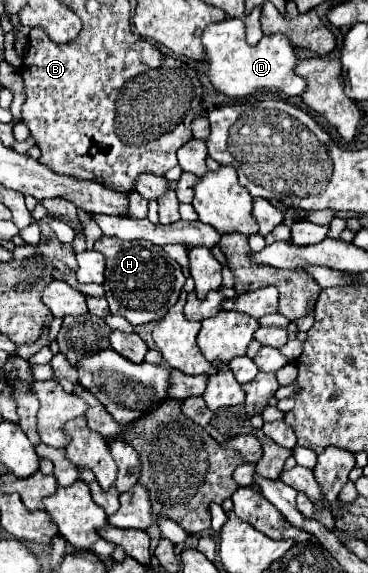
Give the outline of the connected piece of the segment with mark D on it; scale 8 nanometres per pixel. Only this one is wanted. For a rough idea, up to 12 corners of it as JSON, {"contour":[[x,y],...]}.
{"contour":[[226,18],[204,30],[208,78],[226,96],[300,96],[286,36],[244,38]]}

